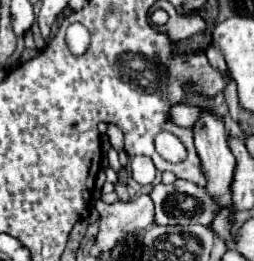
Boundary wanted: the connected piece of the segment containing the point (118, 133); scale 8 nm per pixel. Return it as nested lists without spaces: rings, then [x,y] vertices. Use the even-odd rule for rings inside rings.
[[[108,124],[106,135],[109,138],[110,144],[112,144],[112,148],[116,148],[118,152],[123,150],[124,144],[124,134],[118,126],[114,124]]]

